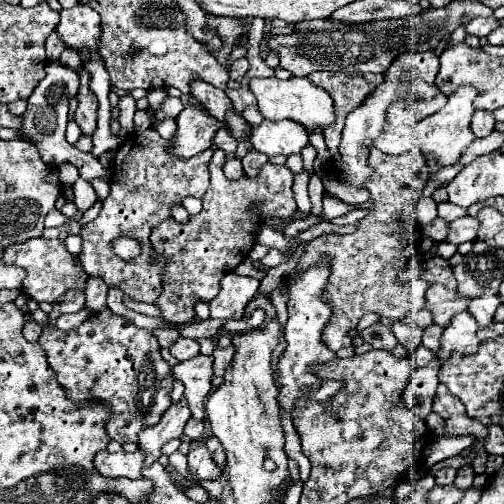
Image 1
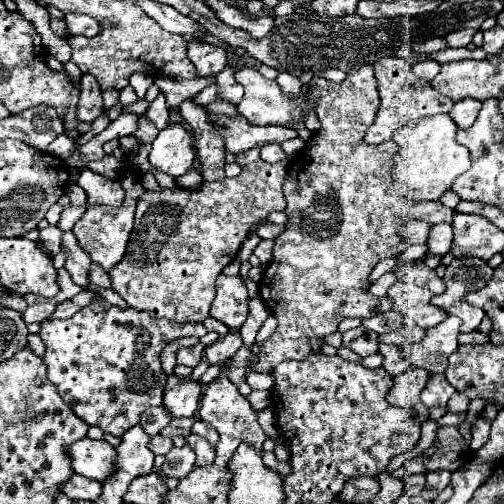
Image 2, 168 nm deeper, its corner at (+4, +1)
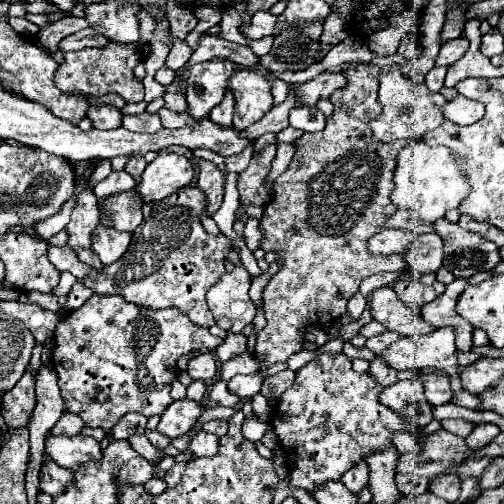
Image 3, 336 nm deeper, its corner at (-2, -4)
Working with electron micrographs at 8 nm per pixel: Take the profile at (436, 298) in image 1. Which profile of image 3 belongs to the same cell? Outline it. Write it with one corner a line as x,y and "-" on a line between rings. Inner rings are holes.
392,287
376,289
370,295
370,315
374,321
384,325
388,331
396,331
408,337
420,337
430,333
432,329
418,317
410,307
406,307
394,293

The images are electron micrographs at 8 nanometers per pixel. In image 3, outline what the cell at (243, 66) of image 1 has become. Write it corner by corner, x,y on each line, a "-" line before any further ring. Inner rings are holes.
228,91
222,99
220,105
216,105
210,113
210,119
216,123
216,125
232,125
232,113
234,113
234,95

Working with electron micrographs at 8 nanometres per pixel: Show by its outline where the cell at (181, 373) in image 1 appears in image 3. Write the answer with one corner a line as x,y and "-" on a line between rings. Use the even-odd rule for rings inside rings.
190,399
184,401
174,401
162,415
160,423
158,423
158,431
162,435
166,435
168,439
176,439
184,433
188,433
194,423
198,421
198,417
202,415
202,405

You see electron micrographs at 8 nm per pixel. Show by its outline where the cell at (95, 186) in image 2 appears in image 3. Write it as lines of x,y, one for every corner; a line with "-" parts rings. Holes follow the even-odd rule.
124,191
118,193
110,199
104,201
108,217
114,221
114,229
134,233
134,229
142,221
142,211
140,211
140,199
134,191

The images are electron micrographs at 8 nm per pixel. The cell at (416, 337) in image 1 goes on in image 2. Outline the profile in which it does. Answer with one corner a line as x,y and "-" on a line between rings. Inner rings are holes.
380,342
378,352
384,356
384,364
382,364
382,368
386,368
386,372
390,372
392,376
400,376
402,372
408,370
406,358
402,356
402,348
400,348
400,346

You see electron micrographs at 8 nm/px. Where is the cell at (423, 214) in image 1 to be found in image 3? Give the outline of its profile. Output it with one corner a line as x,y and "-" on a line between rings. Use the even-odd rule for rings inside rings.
414,139
398,153
398,167
394,175
396,189
390,195
390,201
396,209
408,209
418,217
418,221
434,223
446,215
446,211
456,209
466,197
470,185
462,175
464,163
456,161
446,147
428,147
422,139

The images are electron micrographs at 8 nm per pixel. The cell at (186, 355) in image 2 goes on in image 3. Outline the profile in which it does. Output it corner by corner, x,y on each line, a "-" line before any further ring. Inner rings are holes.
204,353
194,357
188,363
188,373
192,379
202,379
202,381
210,381
216,375
216,361
212,353

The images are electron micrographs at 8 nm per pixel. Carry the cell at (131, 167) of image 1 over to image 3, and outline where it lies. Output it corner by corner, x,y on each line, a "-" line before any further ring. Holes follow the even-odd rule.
98,225
92,233
92,249
100,257
102,265
112,265
126,253
130,239
132,237
128,233
120,233
116,229

